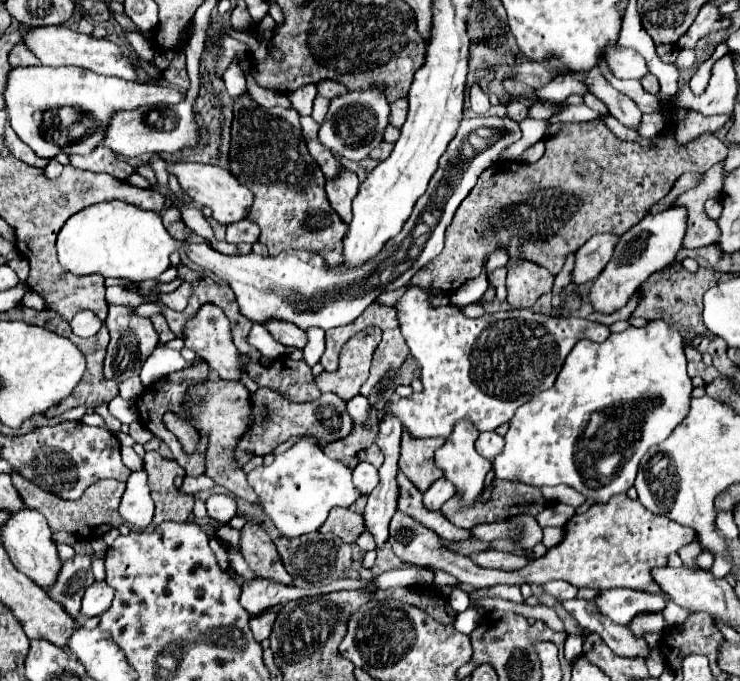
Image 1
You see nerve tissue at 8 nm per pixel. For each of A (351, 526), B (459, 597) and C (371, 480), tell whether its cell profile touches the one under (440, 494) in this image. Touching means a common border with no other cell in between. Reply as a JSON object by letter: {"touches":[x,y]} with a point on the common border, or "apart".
{"A":"apart","B":"apart","C":"apart"}

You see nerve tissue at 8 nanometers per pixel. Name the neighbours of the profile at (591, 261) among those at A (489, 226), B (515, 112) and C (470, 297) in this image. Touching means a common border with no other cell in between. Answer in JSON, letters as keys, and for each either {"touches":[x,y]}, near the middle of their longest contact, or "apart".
{"A":{"touches":[595,235]},"B":"apart","C":"apart"}

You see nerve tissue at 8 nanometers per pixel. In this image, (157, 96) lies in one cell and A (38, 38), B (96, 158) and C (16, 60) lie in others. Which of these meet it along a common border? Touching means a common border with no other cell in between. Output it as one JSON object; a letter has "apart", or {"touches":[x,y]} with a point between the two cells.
{"A":{"touches":[89,70]},"B":{"touches":[88,152]},"C":{"touches":[25,66]}}

